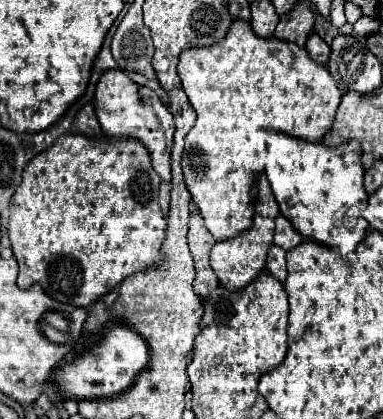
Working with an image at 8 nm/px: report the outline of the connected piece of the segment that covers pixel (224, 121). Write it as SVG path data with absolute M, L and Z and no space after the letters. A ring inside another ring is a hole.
M233 21L223 43L215 47L183 51L179 75L183 79L183 89L189 97L189 103L197 113L197 123L185 137L185 151L181 159L185 185L201 217L205 219L207 231L215 237L215 241L229 241L251 227L255 207L249 205L257 179L265 171L267 135L285 133L309 143L321 143L325 133L333 127L335 111L343 93L331 75L327 75L327 69L319 67L319 63L315 63L305 49L275 37L261 39L253 35L251 25L243 21Z

